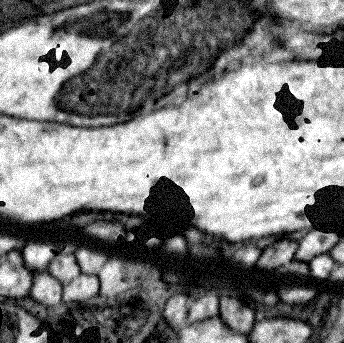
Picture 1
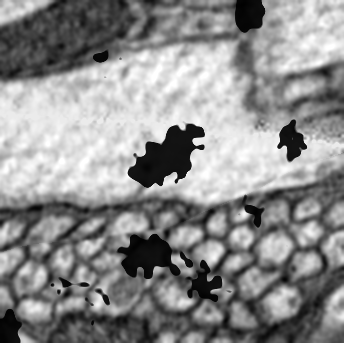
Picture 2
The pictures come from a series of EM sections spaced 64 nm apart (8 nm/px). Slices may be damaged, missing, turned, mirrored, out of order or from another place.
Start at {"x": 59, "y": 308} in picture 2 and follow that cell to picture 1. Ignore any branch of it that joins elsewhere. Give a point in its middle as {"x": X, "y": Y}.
{"x": 86, "y": 287}

